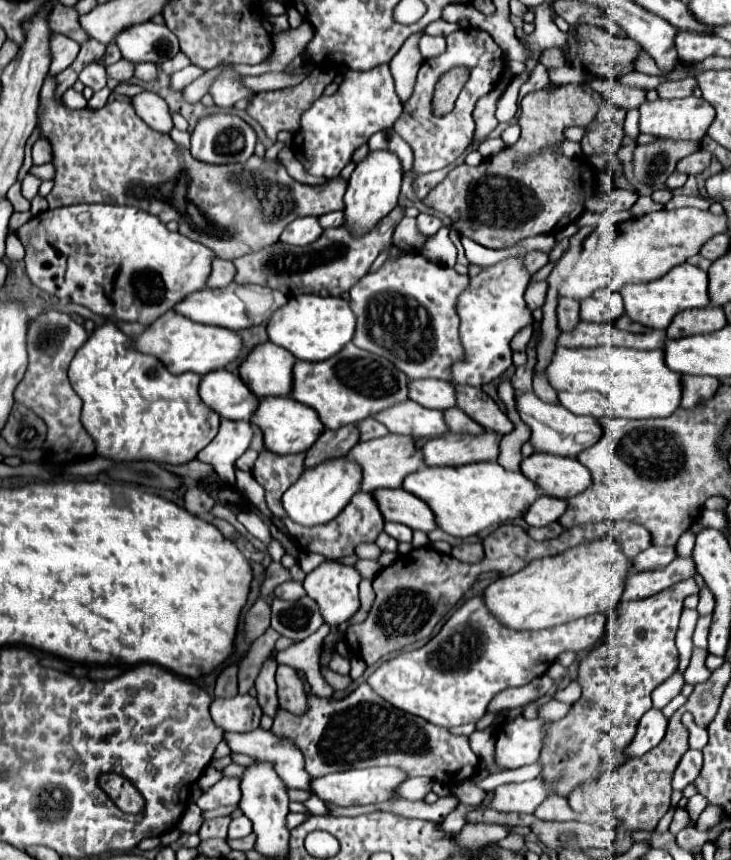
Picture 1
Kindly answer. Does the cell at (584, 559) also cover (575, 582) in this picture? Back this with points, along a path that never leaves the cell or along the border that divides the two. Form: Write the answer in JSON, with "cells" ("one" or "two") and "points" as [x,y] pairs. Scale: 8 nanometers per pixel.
{"cells":"one","points":[[578,580]]}

